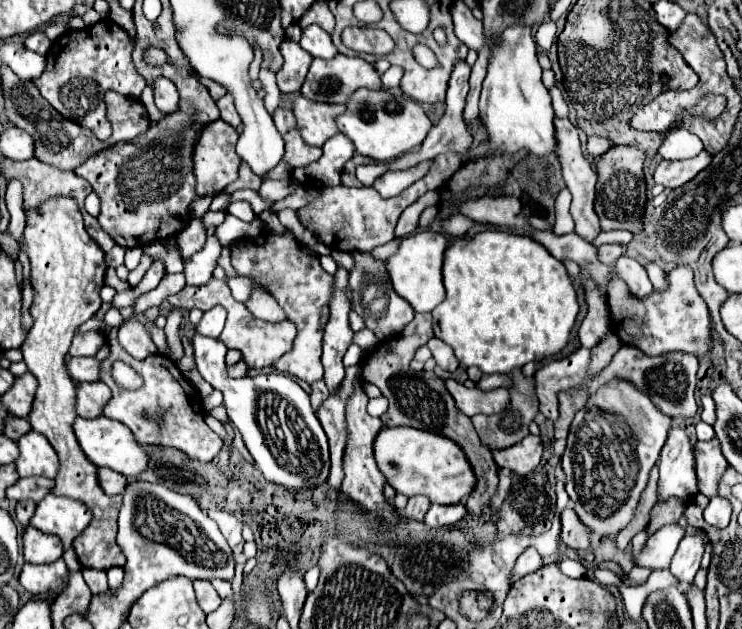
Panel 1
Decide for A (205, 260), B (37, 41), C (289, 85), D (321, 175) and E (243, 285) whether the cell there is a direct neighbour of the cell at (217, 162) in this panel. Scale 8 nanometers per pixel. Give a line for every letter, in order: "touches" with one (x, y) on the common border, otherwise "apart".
A: apart
B: apart
C: apart
D: apart
E: apart

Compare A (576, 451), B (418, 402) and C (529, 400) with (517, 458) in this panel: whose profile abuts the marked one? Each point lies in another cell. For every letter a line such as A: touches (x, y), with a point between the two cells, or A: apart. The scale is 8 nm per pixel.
A: apart
B: touches (494, 459)
C: touches (512, 445)

